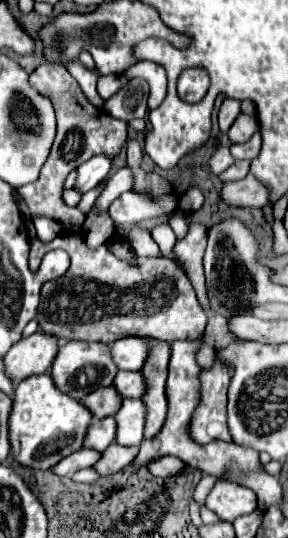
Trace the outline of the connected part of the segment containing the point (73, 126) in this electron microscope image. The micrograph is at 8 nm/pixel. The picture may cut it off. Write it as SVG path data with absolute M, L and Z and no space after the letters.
M40 64L28 78L30 86L36 88L38 94L46 96L56 112L56 138L50 150L48 160L42 166L40 178L36 182L27 184L18 189L21 198L26 202L30 210L30 218L34 216L46 216L61 222L63 225L73 226L75 229L82 228L86 215L78 208L66 206L60 202L62 184L72 170L76 170L82 162L90 160L92 156L104 154L108 158L116 158L122 150L122 146L128 140L128 124L122 120L112 118L102 108L96 108L88 102L84 92L80 90L78 82L70 76L64 64Z

